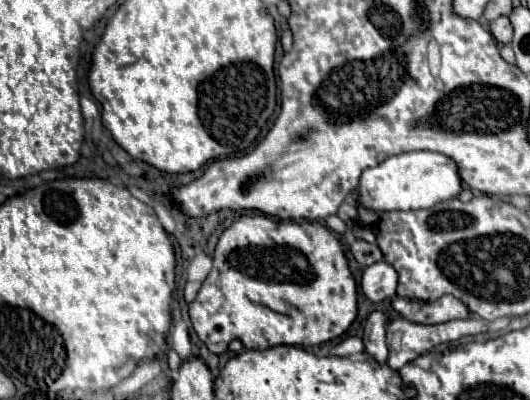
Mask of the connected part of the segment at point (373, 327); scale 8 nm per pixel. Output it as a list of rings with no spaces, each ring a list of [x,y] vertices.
[[[373,311],[367,319],[365,333],[363,333],[363,343],[365,351],[371,355],[371,359],[385,363],[387,361],[387,343],[385,343],[385,327],[387,327],[387,317],[383,311]]]

